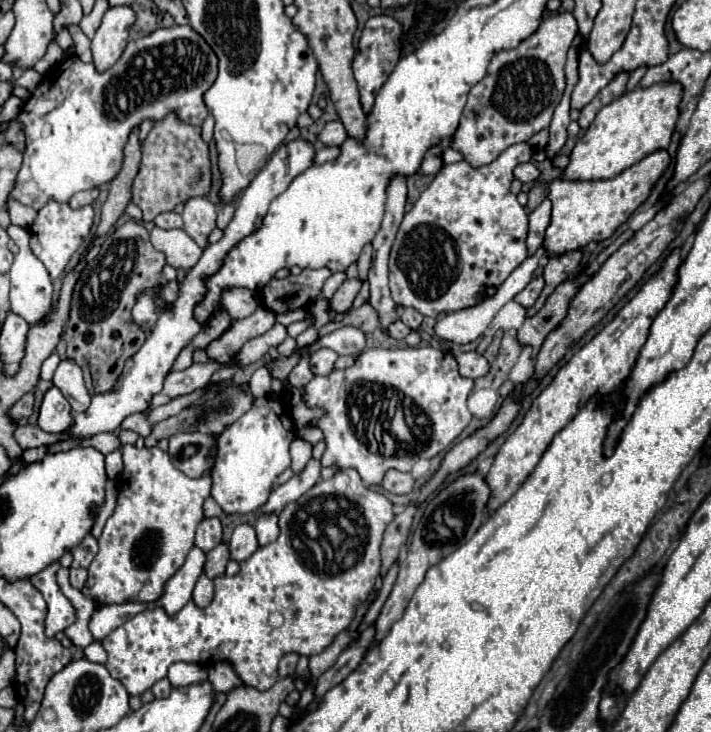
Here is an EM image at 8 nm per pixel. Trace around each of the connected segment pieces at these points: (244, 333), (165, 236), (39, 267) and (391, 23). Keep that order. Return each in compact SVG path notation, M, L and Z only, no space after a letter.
M259 306L251 316L235 320L227 332L223 332L217 340L213 340L207 346L207 354L211 360L227 362L237 350L241 350L241 346L247 340L265 334L273 324L275 324L275 312L265 306Z
M155 226L151 232L151 244L161 250L167 264L179 272L189 272L203 254L203 250L193 242L193 238L189 238L189 234L185 234L185 230L161 230Z
M9 224L7 228L9 238L19 246L19 252L15 254L15 262L11 266L11 310L27 320L27 324L37 324L39 320L45 318L45 314L51 310L51 298L53 298L53 282L49 278L47 268L43 266L41 260L37 260L31 250L29 250L29 230L23 226Z
M377 14L365 22L365 28L363 28L361 38L359 38L357 54L353 58L353 74L355 74L355 80L359 84L361 106L363 106L365 114L369 114L369 110L373 110L373 102L375 102L379 88L385 84L385 80L393 72L393 68L401 56L399 38L401 38L401 24L393 16Z

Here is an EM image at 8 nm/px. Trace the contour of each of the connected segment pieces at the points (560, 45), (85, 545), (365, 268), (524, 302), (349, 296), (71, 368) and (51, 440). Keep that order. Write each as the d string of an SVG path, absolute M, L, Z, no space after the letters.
M571 12L545 18L535 34L513 50L501 50L493 56L487 76L469 92L459 128L455 130L453 148L463 152L465 160L477 168L493 162L509 146L527 142L533 134L549 128L553 110L565 92L565 58L573 38L577 36L577 20Z
M87 534L83 542L71 550L71 554L73 554L73 568L89 568L91 560L97 554L97 540L91 534Z
M367 244L357 260L357 266L359 266L359 278L365 280L367 278L367 272L369 272L369 266L371 266L371 252L373 252L373 246Z
M537 276L537 278L533 278L533 280L515 296L515 302L521 304L523 308L531 308L531 306L535 304L535 300L539 298L541 290L543 290L543 278Z
M355 278L355 280L345 280L341 284L341 288L335 292L335 296L331 298L331 312L333 314L343 314L347 312L351 306L353 306L353 300L361 288L361 280Z
M63 360L59 364L59 368L55 370L53 376L53 384L61 390L61 394L67 398L71 409L75 412L85 412L91 403L91 396L87 394L85 388L85 380L81 374L81 368L71 362L71 360Z
M29 424L17 426L17 430L15 430L15 440L19 442L19 446L23 450L37 448L37 446L43 446L43 444L55 444L61 438L67 438L67 436L65 434L47 434L39 426L29 426Z

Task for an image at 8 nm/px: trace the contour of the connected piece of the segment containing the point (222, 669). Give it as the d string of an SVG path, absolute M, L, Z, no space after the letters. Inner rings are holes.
M217 662L209 668L209 682L217 692L229 692L237 686L241 686L241 680L233 672L233 668L227 662Z

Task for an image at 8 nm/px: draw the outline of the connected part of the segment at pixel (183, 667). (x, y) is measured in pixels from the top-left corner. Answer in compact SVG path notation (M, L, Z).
M175 662L169 668L167 674L169 682L173 684L173 688L177 686L191 686L191 684L199 684L203 680L207 680L207 668L201 664L189 664L189 662Z

